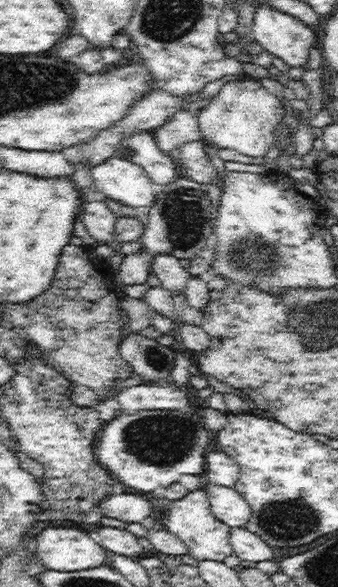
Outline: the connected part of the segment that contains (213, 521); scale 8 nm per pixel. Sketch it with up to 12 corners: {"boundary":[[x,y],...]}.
{"boundary":[[207,489],[174,500],[160,526],[200,560],[234,553]]}

